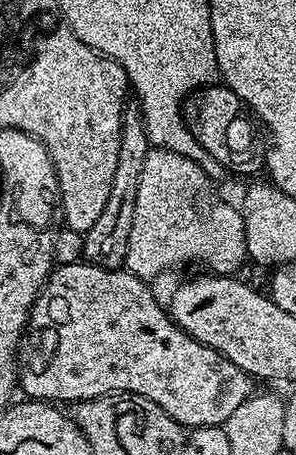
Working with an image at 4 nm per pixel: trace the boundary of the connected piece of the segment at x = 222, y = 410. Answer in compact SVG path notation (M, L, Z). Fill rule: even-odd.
M83 261L59 264L49 275L47 283L45 283L44 288L40 290L40 295L36 298L36 302L32 304L32 311L28 314L28 325L18 352L19 390L21 392L24 390L28 394L25 396L29 400L43 401L56 405L65 405L64 403L75 405L84 402L86 399L113 393L141 395L150 401L154 401L162 409L166 409L166 413L170 417L174 417L174 421L178 421L186 429L218 427L224 424L230 417L230 413L234 413L234 409L238 409L238 405L242 405L242 401L246 401L254 393L252 376L242 369L238 369L238 365L234 365L224 355L220 355L214 349L210 349L205 343L200 343L197 339L191 339L181 327L177 327L172 322L171 314L165 308L164 311L160 308L159 301L152 296L152 291L148 287L151 286L145 280L132 275L127 269L111 271Z

